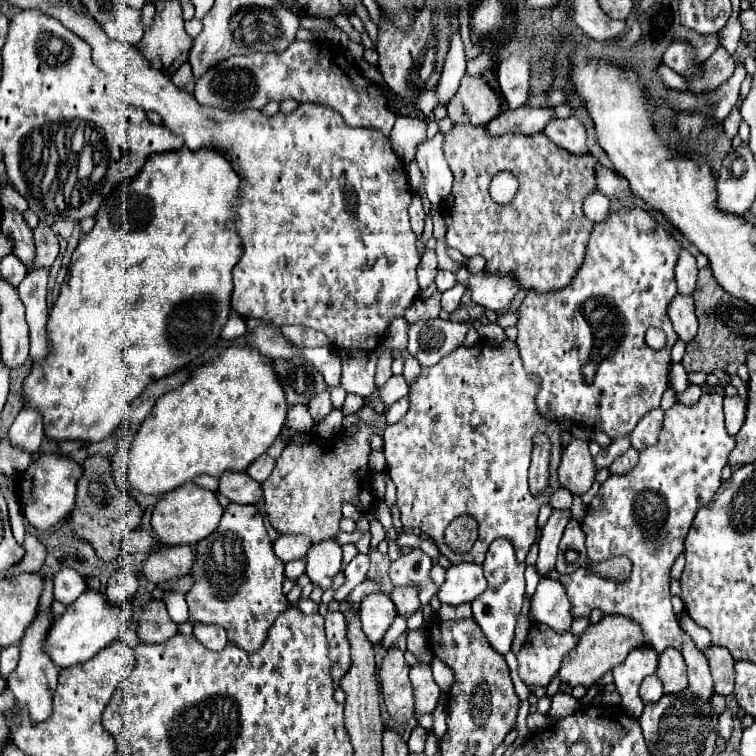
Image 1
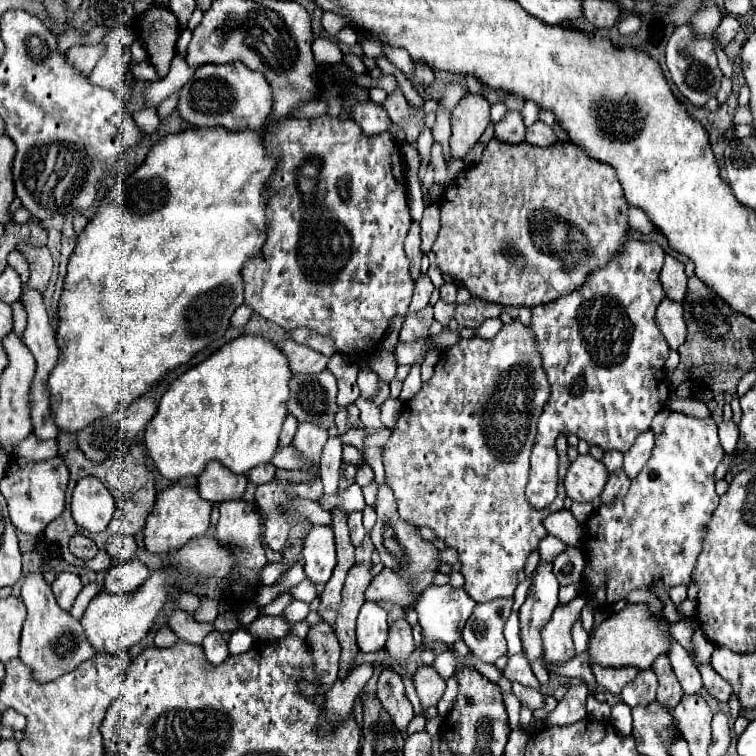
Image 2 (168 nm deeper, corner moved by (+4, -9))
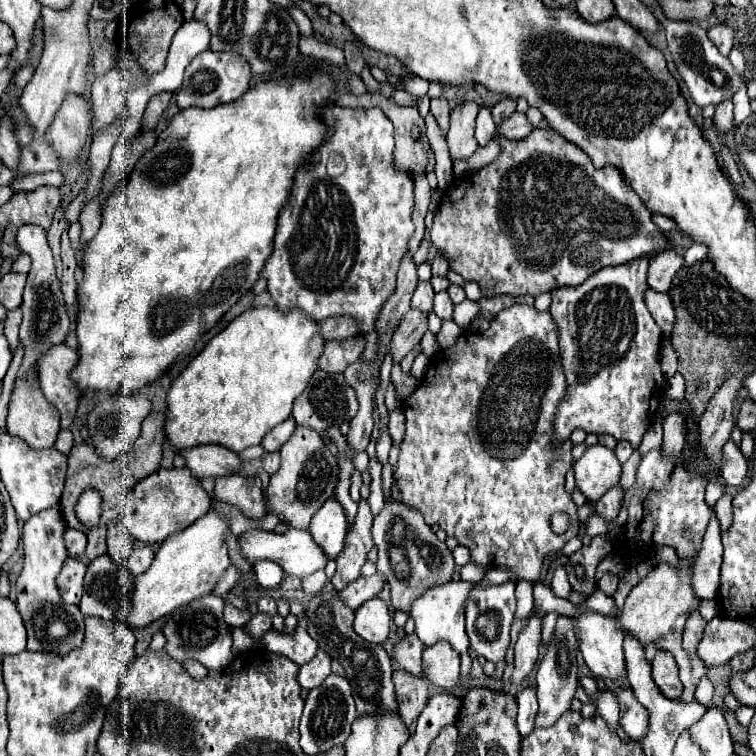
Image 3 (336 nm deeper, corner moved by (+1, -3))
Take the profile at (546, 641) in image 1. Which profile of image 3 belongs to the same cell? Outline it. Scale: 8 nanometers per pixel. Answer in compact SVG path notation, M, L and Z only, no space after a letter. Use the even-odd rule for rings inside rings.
M562 564L556 566L552 582L550 582L550 588L552 588L554 596L558 596L558 598L568 598L568 594L572 592L572 588L568 584L568 578L566 578L566 570L564 570Z

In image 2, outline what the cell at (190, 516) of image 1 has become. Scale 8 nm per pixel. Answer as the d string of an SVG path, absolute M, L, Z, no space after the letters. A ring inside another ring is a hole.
M181 484L169 486L161 494L157 494L157 502L153 506L153 512L149 514L149 518L145 522L143 538L145 538L147 550L153 554L169 554L169 550L181 548L191 538L205 536L211 526L209 514L211 514L211 504L199 496L197 488L181 486Z

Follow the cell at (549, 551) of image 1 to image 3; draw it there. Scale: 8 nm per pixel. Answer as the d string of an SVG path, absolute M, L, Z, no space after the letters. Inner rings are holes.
M532 614L514 644L514 672L510 676L510 684L514 684L514 686L518 686L532 672L532 668L536 664L538 644L542 640L540 624L542 624L542 618Z

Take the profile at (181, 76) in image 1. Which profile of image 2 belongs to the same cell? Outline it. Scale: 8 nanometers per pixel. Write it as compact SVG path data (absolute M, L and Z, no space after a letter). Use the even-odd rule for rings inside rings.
M175 92L175 94L171 94L167 100L163 100L163 102L159 104L159 108L157 108L157 116L159 116L159 118L169 116L169 114L175 110L177 100L179 100L179 92Z

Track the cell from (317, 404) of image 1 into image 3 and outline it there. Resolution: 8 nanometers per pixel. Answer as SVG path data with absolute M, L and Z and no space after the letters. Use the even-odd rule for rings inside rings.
M296 426L294 434L280 448L282 464L276 474L270 476L270 484L266 486L262 498L266 504L266 512L280 518L280 522L290 524L292 528L306 530L316 510L334 496L334 488L338 484L338 460L334 456L324 456L326 446L320 434L312 428Z

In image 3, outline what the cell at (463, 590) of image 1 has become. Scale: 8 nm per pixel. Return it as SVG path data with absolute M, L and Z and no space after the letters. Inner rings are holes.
M448 582L442 584L440 588L430 588L428 592L424 592L424 596L420 596L414 606L410 616L416 622L416 634L418 638L430 646L434 642L446 640L450 642L450 646L456 652L468 652L468 636L464 630L464 600L468 594L468 584L466 582Z

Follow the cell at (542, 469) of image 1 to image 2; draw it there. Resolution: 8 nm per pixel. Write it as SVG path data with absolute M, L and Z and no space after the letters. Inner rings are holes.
M625 238L621 250L609 260L609 264L593 270L583 286L573 290L567 298L541 304L531 310L529 330L537 340L541 366L551 386L551 398L545 404L537 424L529 484L525 488L529 504L537 510L547 508L557 494L555 438L559 434L575 434L591 446L601 446L605 452L619 450L625 454L633 446L635 438L651 428L653 416L663 410L669 398L669 386L663 372L669 346L655 322L655 312L665 300L665 292L659 280L663 258L665 252L657 242Z

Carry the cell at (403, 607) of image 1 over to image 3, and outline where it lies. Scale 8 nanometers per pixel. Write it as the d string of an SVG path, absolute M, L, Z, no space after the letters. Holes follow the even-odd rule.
M408 634L402 640L398 640L394 648L394 658L404 670L412 672L414 676L424 676L422 650L424 650L424 644L420 642L420 638L416 634Z

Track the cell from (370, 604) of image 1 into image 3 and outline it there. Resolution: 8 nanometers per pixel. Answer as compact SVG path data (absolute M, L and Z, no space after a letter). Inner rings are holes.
M380 598L364 602L354 616L354 632L370 644L384 644L388 638L388 604Z

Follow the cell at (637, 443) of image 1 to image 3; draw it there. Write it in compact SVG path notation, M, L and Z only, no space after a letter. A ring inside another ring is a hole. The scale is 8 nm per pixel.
M634 452L626 464L622 464L622 476L620 476L620 488L628 492L634 486L636 480L636 470L640 464L640 452Z

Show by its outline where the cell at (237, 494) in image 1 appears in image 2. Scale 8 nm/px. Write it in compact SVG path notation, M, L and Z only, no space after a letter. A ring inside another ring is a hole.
M211 462L209 468L205 468L205 474L199 478L199 494L201 498L219 504L225 500L239 500L243 498L247 488L247 478L237 476L231 470L225 470L221 462Z

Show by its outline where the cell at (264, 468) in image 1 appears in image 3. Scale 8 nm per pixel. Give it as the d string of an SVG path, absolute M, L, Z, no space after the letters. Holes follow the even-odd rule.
M268 452L266 456L264 456L264 470L272 476L278 468L280 468L280 452Z

